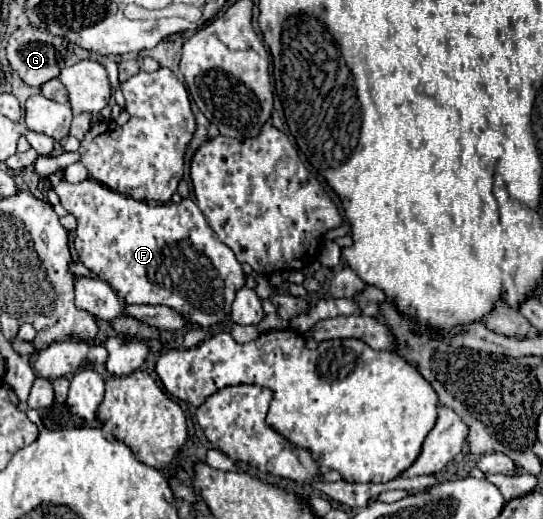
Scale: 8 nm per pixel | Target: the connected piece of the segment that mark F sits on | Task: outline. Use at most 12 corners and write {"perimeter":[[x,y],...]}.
{"perimeter":[[59,180],[79,260],[213,328],[245,274],[191,198]]}

